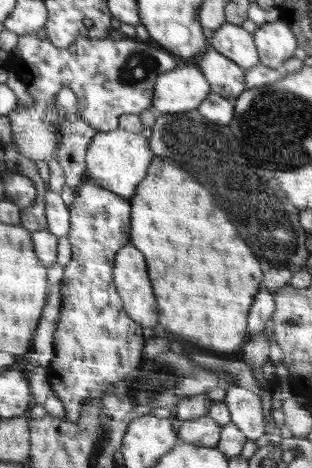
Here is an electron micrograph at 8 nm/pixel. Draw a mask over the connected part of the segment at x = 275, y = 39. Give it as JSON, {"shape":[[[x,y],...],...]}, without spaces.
{"shape":[[[277,20],[276,22],[267,22],[256,31],[254,31],[255,45],[259,51],[259,62],[270,69],[279,69],[284,64],[284,61],[291,60],[296,49],[296,36],[292,31],[291,26],[287,22]]]}

